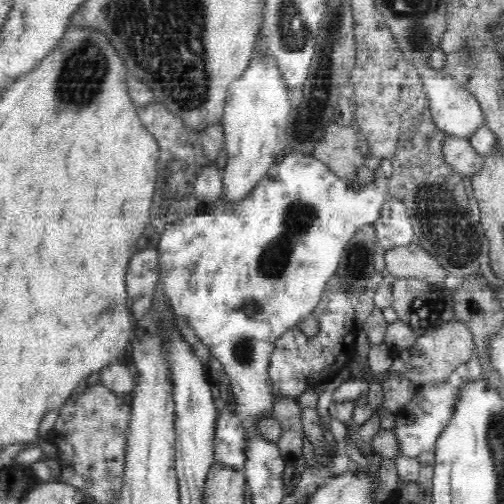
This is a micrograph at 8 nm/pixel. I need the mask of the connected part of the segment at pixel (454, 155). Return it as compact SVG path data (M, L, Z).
M448 135L443 142L443 157L454 170L466 179L477 173L483 157L474 150L468 138Z

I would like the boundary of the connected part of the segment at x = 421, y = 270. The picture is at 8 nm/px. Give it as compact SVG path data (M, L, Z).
M415 244L385 250L386 269L396 279L409 277L430 283L443 284L446 272L434 255Z

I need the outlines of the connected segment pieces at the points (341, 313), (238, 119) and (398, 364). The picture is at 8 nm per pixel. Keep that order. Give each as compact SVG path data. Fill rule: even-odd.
M334 274L311 315L319 320L318 333L308 337L297 325L293 325L274 343L274 350L269 356L269 368L266 371L272 396L298 398L306 388L332 382L332 379L338 376L338 372L351 362L355 355L353 347L357 342L354 304L349 299L352 287L349 282Z
M254 54L251 64L229 86L223 108L223 129L225 149L230 160L222 170L224 196L230 204L239 204L247 198L256 183L268 169L281 158L287 146L287 120L292 111L290 88L281 82L281 74L276 64L267 58Z
M452 320L442 324L431 333L417 339L417 342L407 352L393 356L390 372L400 374L411 380L415 386L424 384L442 384L447 382L450 374L470 360L475 350L475 341L467 323L462 320Z

